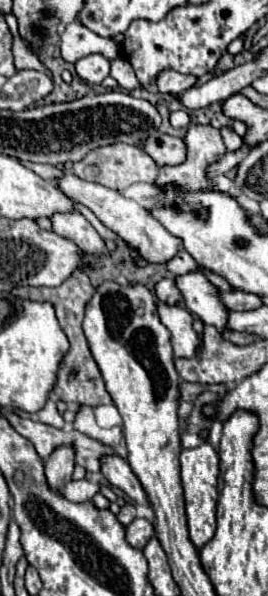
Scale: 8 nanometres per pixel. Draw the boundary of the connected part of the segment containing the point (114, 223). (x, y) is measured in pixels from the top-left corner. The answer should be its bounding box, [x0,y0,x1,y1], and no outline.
[54,175,182,263]

